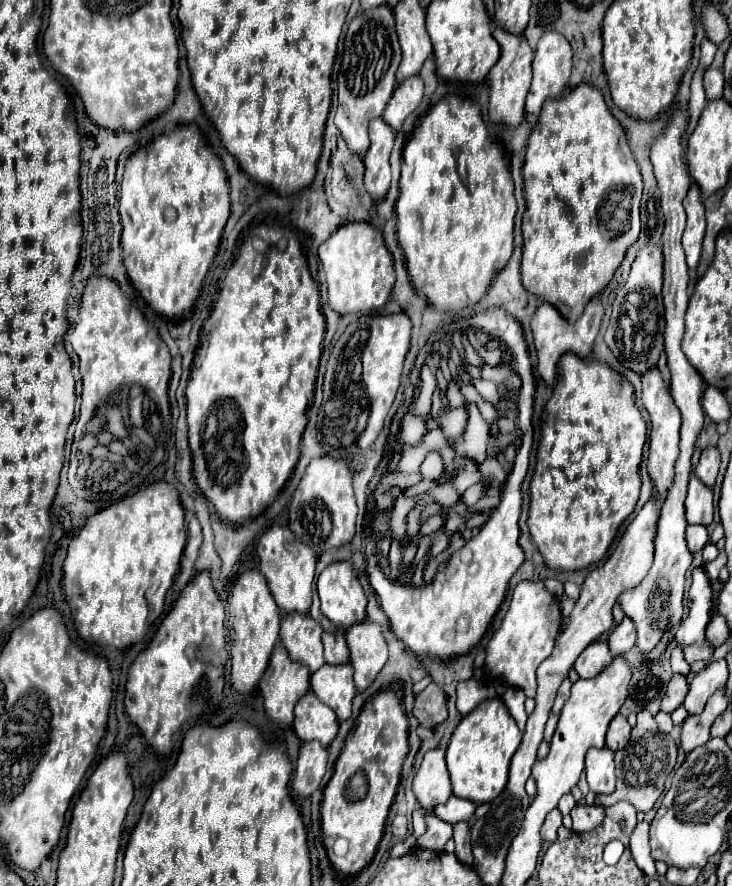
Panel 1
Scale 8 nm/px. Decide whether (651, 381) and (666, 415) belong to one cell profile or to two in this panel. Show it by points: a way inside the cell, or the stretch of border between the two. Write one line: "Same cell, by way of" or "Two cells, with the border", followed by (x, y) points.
Same cell, by way of (655, 408)

